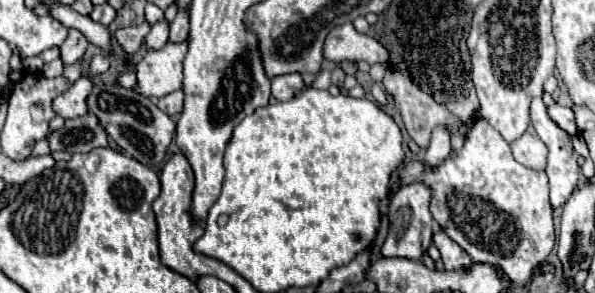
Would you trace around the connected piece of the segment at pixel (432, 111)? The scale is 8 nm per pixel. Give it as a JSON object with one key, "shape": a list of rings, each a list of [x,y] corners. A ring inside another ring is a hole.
{"shape":[[[387,71],[383,78],[383,85],[385,85],[387,93],[393,95],[395,105],[397,105],[397,109],[401,111],[401,117],[403,117],[403,123],[405,123],[407,133],[411,135],[411,139],[413,139],[421,149],[427,149],[429,139],[431,139],[431,129],[437,127],[437,125],[443,125],[443,123],[445,123],[445,125],[449,127],[451,133],[459,131],[461,135],[465,135],[465,133],[469,131],[469,125],[461,123],[461,121],[459,121],[457,117],[453,117],[443,105],[435,103],[433,97],[427,95],[427,93],[423,93],[423,91],[409,79],[409,77],[405,77],[405,75],[397,73],[397,71]],[[389,75],[391,75],[391,77],[389,77]],[[397,89],[399,89],[399,91],[397,91]]]}

